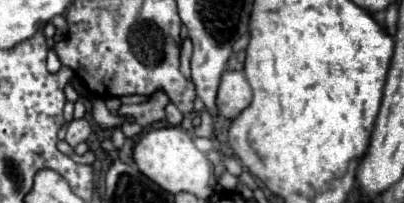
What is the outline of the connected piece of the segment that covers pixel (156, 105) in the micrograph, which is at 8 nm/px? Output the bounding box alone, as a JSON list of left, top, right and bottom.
[117,92,171,142]

